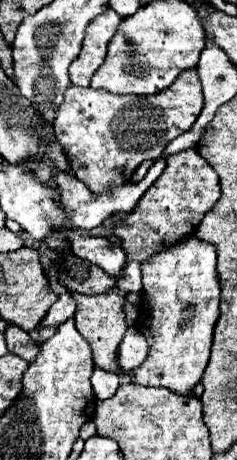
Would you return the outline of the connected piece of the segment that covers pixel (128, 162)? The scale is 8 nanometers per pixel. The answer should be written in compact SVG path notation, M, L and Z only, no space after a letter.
M189 69L189 71L183 71L169 89L149 95L149 97L113 95L113 93L93 89L93 87L83 89L83 87L71 85L71 87L67 87L65 99L55 113L53 127L55 127L57 139L61 141L63 149L67 151L75 177L79 181L83 181L95 193L103 193L113 183L127 183L131 179L131 175L135 173L135 169L145 159L157 159L169 141L173 141L175 137L179 137L181 133L185 133L193 127L201 109L203 109L201 79L199 79L197 69Z

